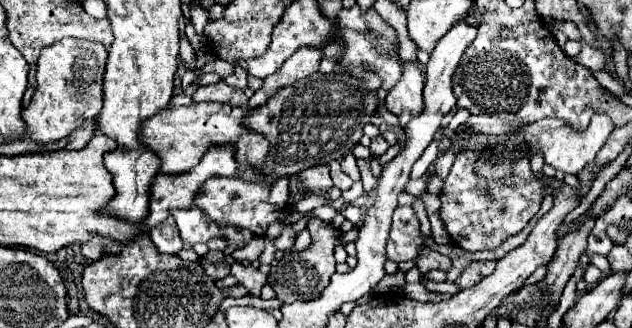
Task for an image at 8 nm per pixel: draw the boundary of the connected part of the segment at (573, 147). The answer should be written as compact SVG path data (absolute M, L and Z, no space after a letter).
M595 114L591 118L591 124L585 132L575 132L573 128L569 128L563 120L559 118L543 118L537 120L533 124L525 124L519 128L519 132L515 134L521 144L527 148L527 154L535 154L537 150L545 156L545 164L557 168L563 174L577 174L583 170L583 166L587 166L589 162L595 160L597 152L603 148L603 144L607 142L609 134L615 130L611 118L607 114Z

